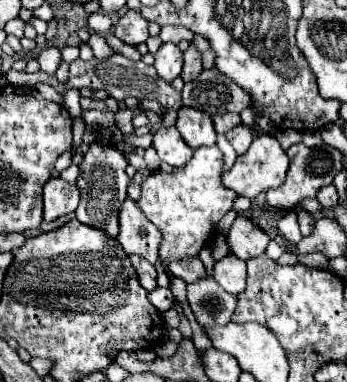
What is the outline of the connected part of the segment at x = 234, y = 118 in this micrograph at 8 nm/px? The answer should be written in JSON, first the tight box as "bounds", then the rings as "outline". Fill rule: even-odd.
{"bounds":[213,114,241,134],"outline":[[[215,114],[215,116],[213,116],[213,122],[215,122],[217,134],[225,134],[227,130],[239,126],[241,116],[239,116],[239,114]]]}

